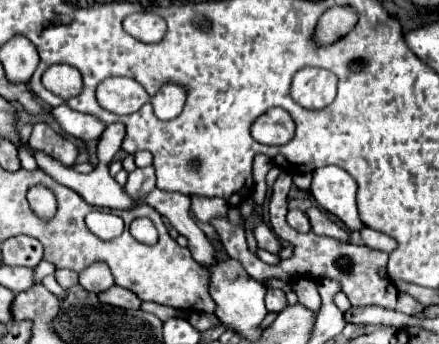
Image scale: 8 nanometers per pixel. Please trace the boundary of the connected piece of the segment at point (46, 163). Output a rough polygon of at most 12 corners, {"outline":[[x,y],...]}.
{"outline":[[34,151],[60,185],[98,207],[128,209],[132,199],[100,165],[82,175]]}

